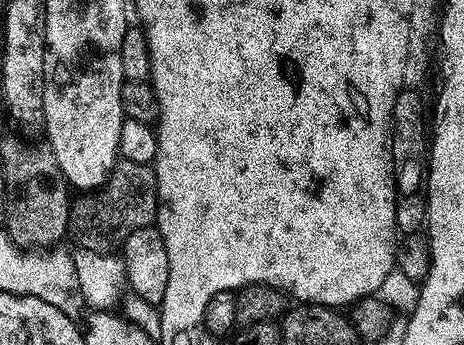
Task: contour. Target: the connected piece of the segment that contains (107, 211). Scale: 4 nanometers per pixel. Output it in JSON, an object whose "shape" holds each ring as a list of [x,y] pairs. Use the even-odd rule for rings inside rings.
{"shape":[[[119,159],[113,170],[106,177],[106,183],[97,190],[87,191],[73,197],[70,205],[69,239],[74,239],[77,247],[84,251],[96,251],[110,254],[121,249],[122,244],[132,234],[132,230],[151,227],[158,218],[158,183],[154,169],[150,164],[141,164],[126,159]]]}

